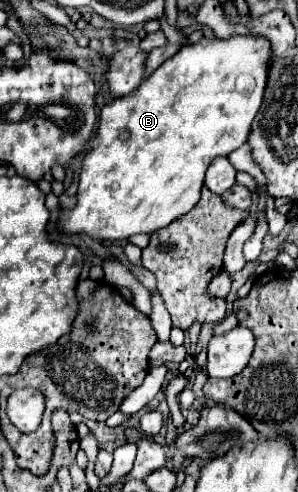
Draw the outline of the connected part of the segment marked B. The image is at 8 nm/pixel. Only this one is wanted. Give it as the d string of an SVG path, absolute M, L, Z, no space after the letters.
M232 35L230 39L208 39L202 37L196 45L184 45L172 59L168 59L164 65L160 65L152 75L148 75L140 87L126 95L126 97L116 97L114 101L106 103L100 111L100 127L96 133L96 139L92 143L92 149L86 153L84 161L82 161L82 171L80 171L80 183L78 183L78 205L74 209L62 209L60 211L60 227L68 233L88 233L94 239L104 239L114 243L116 239L124 239L124 237L132 237L136 233L152 233L160 227L166 227L168 223L172 223L176 217L188 213L194 205L196 199L200 199L200 189L204 185L204 175L208 165L216 159L216 157L228 157L234 149L242 147L252 131L252 121L262 105L264 99L264 91L266 91L266 83L268 83L268 67L272 63L272 47L270 41L262 35Z

